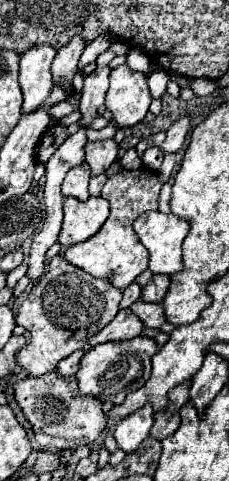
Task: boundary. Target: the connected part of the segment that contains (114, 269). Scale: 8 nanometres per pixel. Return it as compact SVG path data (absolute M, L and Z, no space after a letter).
M146 167L134 171L120 171L118 175L112 175L102 187L102 197L110 201L110 217L106 219L106 225L102 225L102 229L94 237L90 237L90 241L82 241L78 245L68 247L64 251L66 261L86 269L94 277L112 275L112 285L116 285L118 289L128 287L142 271L148 269L148 261L150 261L150 253L138 241L132 223L146 211L158 211L160 189L162 189L162 181L158 173Z

